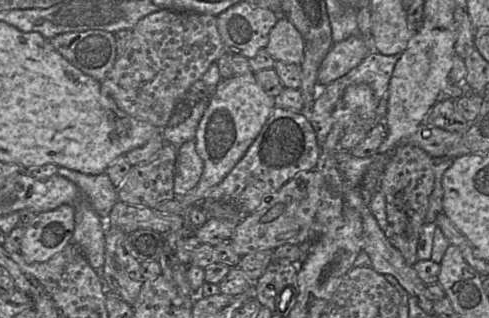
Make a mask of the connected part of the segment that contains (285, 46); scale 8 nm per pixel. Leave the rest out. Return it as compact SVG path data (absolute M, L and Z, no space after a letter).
M280 16L271 29L266 50L275 61L301 66L305 55L305 41L292 22Z

